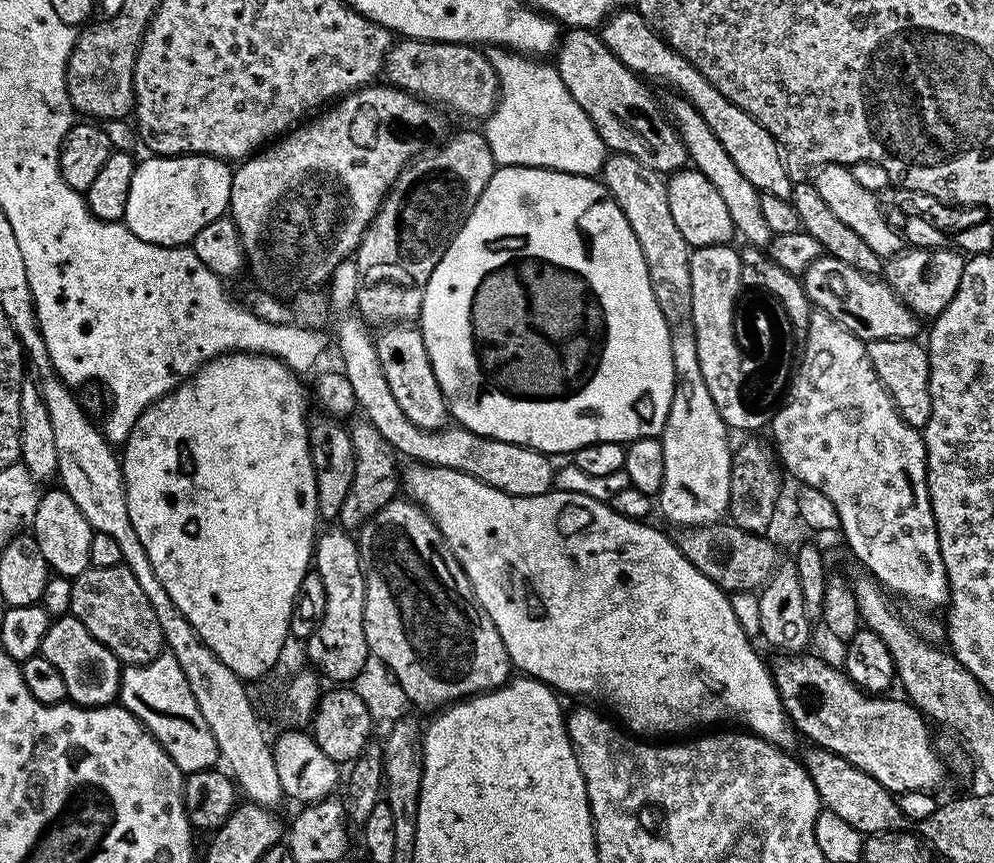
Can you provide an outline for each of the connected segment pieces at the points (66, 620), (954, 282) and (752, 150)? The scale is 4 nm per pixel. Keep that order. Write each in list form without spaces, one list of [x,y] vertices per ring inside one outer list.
[[[64,614],[61,620],[53,619],[46,630],[46,638],[42,638],[39,655],[52,663],[62,674],[62,682],[66,682],[66,694],[73,704],[81,708],[100,708],[104,704],[113,703],[120,695],[120,677],[122,661],[102,642],[98,642],[71,614]]]
[[[909,247],[899,255],[891,257],[883,265],[883,279],[896,291],[896,295],[916,313],[917,317],[935,318],[938,314],[942,314],[942,310],[946,310],[946,306],[950,306],[950,298],[954,298],[958,290],[958,282],[962,282],[966,263],[965,257],[955,247],[953,248]]]
[[[621,10],[612,13],[604,21],[598,35],[604,45],[638,77],[647,78],[649,81],[661,80],[688,99],[702,114],[702,118],[706,118],[706,126],[714,130],[714,138],[722,142],[726,154],[734,158],[734,166],[742,170],[742,178],[753,184],[757,192],[768,193],[782,200],[791,197],[793,182],[788,176],[788,167],[784,165],[781,146],[770,134],[770,130],[766,130],[766,126],[762,126],[750,114],[746,114],[746,110],[734,106],[734,102],[727,100],[721,92],[714,90],[714,86],[710,86],[710,82],[702,78],[700,71],[687,58],[678,55],[662,37],[649,28],[639,12]]]

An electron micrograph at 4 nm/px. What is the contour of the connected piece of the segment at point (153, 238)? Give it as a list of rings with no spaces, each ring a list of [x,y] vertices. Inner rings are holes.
[[[199,154],[170,156],[164,163],[152,160],[141,159],[137,163],[134,178],[130,178],[130,194],[126,198],[126,214],[122,222],[135,236],[142,238],[142,242],[161,244],[163,248],[187,245],[190,236],[184,232],[176,233],[180,228],[180,220],[196,225],[207,220],[219,221],[219,216],[226,212],[233,169],[215,156]],[[164,220],[168,220],[168,228],[172,233],[164,232]]]

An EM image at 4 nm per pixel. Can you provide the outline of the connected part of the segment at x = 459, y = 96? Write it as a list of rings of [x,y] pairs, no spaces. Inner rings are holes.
[[[397,39],[384,55],[382,76],[391,87],[401,88],[409,95],[419,96],[425,102],[460,116],[487,118],[492,115],[498,99],[496,71],[492,63],[479,47],[470,44]]]

